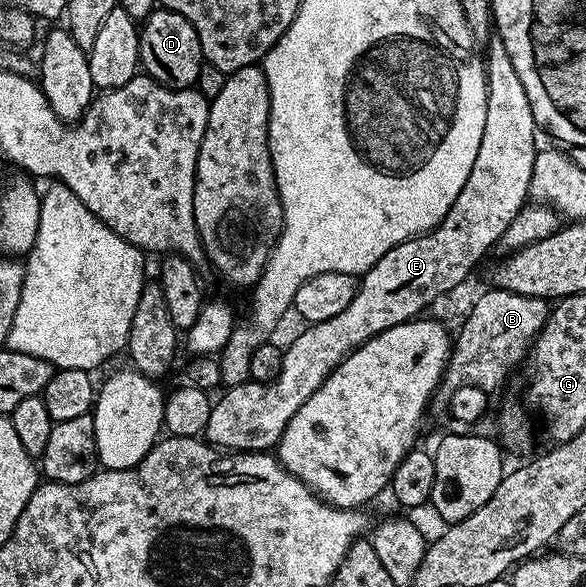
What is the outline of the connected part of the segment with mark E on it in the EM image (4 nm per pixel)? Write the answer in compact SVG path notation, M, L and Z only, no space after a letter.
M494 37L489 40L490 48L484 51L484 66L486 69L486 116L484 117L484 137L480 137L480 150L476 153L476 161L472 161L472 173L468 173L468 181L464 181L464 189L456 201L452 201L452 209L440 220L437 227L427 231L425 235L417 235L414 239L404 241L376 265L366 270L365 275L358 279L358 292L352 297L348 309L344 309L332 321L315 323L307 326L290 343L290 348L282 351L282 365L278 375L268 383L247 381L235 387L226 387L225 390L213 400L208 417L208 425L204 432L205 442L221 449L226 453L241 453L244 451L269 452L277 448L282 440L284 429L288 421L320 389L326 376L350 354L358 350L363 343L367 343L374 335L381 331L392 329L401 323L409 323L411 319L421 316L430 304L441 294L446 294L450 289L459 285L465 279L471 278L474 266L491 250L497 248L500 237L508 225L520 213L530 199L530 182L532 169L536 165L536 157L540 144L534 140L536 124L532 105L528 105L528 93L524 93L524 85L516 73L516 65L512 65L512 57L508 57L508 49L504 49L504 41Z

